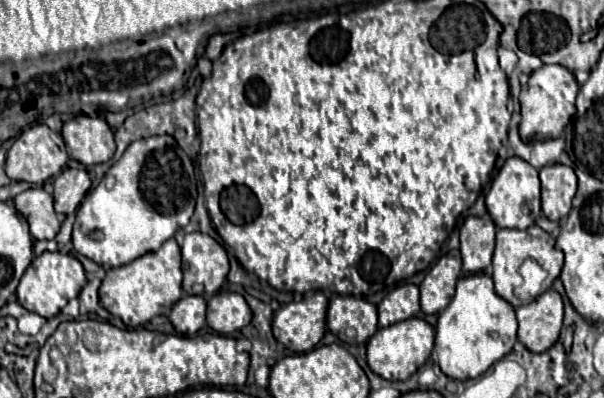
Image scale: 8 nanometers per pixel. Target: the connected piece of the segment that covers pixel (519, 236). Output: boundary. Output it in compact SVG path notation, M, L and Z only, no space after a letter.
M532 225L528 227L526 231L518 231L518 229L498 229L496 233L496 251L494 251L494 289L496 293L506 299L510 305L518 307L522 305L520 299L514 295L514 287L518 287L518 267L522 265L524 259L538 259L538 263L548 271L548 279L544 283L544 287L552 287L554 279L560 275L562 271L562 265L564 265L564 253L556 249L556 239L552 235L548 235L546 231L542 231L538 225Z

